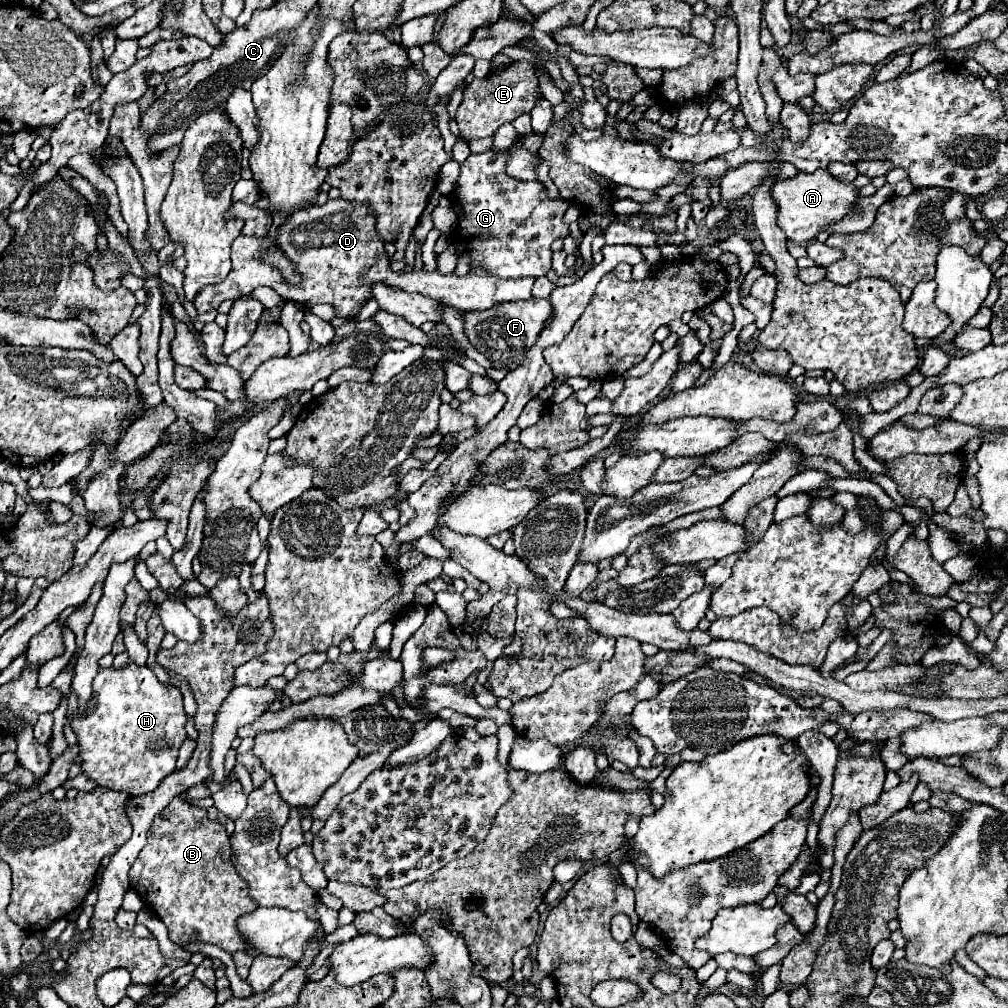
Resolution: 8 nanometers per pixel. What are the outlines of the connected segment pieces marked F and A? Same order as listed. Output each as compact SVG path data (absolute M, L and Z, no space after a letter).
M548 298L498 302L488 310L462 312L464 334L470 340L470 344L494 364L494 368L514 370L518 364L522 364L522 356L526 356L534 340L538 340L538 334L550 314L552 314L552 304Z
M816 170L816 172L798 172L792 178L786 180L778 180L772 188L772 196L774 200L778 200L780 204L780 212L778 212L778 226L786 232L786 238L790 242L798 242L798 244L806 244L810 240L816 238L816 234L834 224L840 222L846 214L852 212L852 208L856 206L860 194L858 188L854 188L848 182L840 182L834 176L830 176L828 170Z

